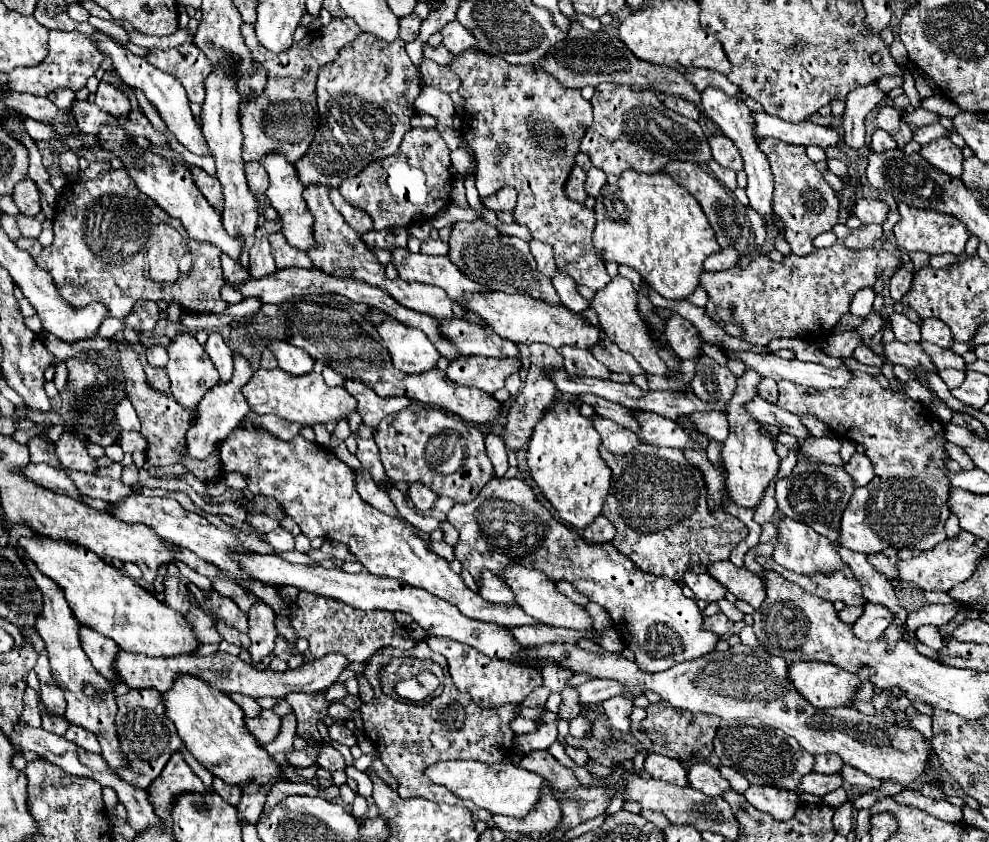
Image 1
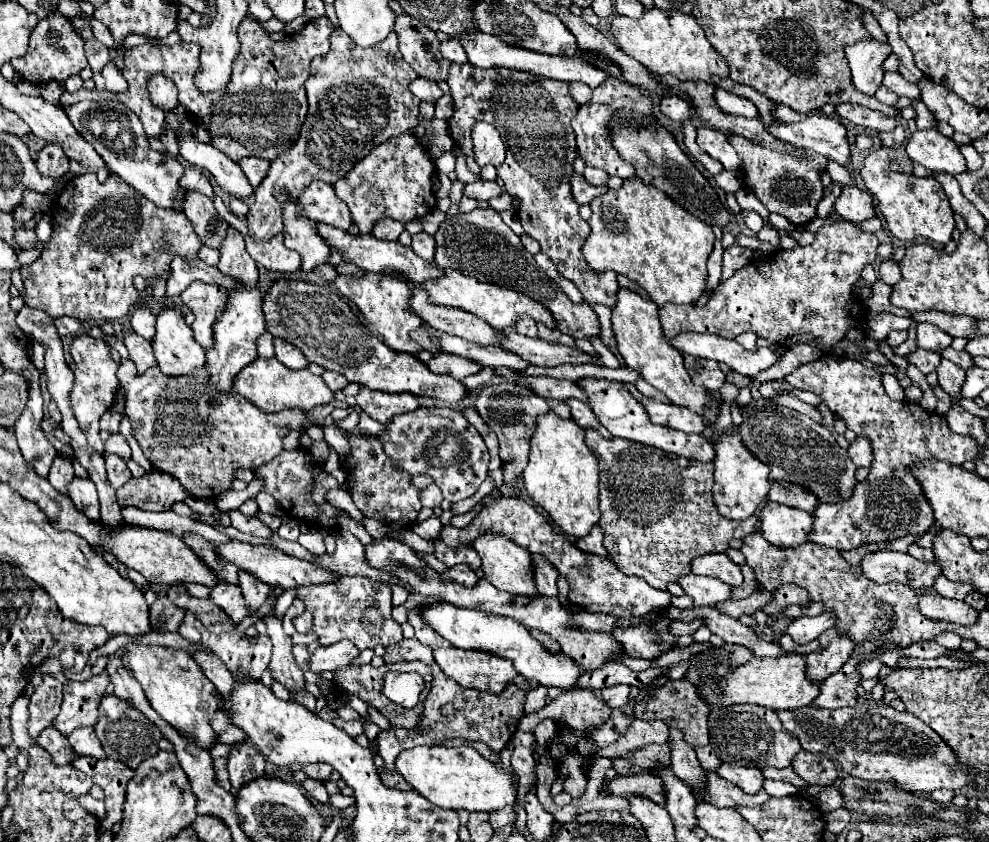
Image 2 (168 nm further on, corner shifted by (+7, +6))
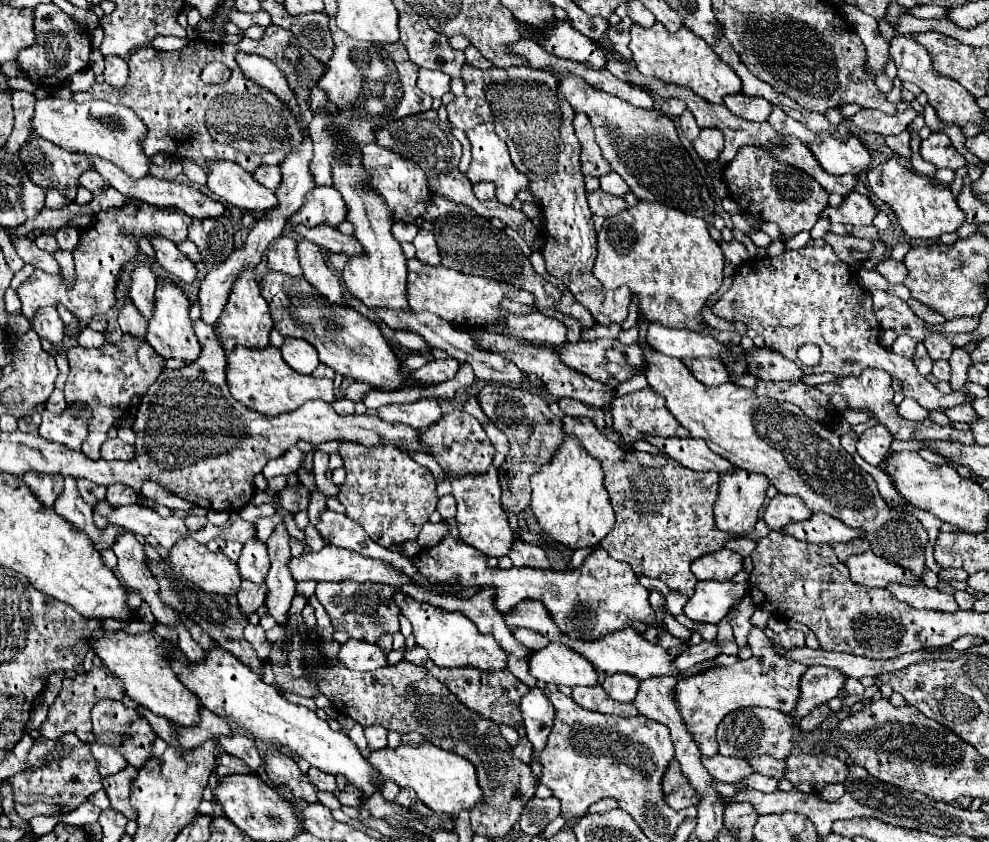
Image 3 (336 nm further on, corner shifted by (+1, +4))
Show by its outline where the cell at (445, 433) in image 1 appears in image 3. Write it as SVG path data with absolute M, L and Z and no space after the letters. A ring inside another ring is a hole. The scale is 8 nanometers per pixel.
M452 410L444 414L434 426L428 426L422 432L422 442L430 446L430 456L440 464L446 476L450 474L484 474L494 458L494 446L486 438L486 432L482 430L480 422L474 420L464 410Z

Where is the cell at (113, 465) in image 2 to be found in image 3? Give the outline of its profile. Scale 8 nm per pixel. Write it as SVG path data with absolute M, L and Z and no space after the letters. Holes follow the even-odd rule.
M114 484L106 492L106 500L112 506L124 506L124 504L134 504L138 500L138 494L134 494L134 490L128 490L128 486Z

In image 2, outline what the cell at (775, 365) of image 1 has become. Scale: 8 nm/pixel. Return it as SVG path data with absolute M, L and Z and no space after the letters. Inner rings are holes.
M682 332L672 340L668 340L668 344L680 350L682 354L692 354L696 358L722 362L734 372L750 378L754 378L758 372L774 364L774 354L770 352L770 348L758 348L758 352L746 352L736 340L720 338L716 334Z

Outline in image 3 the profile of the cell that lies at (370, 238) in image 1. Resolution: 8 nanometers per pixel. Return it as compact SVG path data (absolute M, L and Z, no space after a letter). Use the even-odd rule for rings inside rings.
M394 222L394 226L392 226L392 236L394 236L398 242L412 242L416 234L418 234L418 226L416 226L416 224Z

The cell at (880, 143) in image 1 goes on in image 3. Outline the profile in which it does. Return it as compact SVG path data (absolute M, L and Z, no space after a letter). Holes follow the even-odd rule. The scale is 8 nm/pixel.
M890 158L874 168L868 170L868 184L874 196L878 196L890 210L896 214L902 232L910 238L940 238L946 232L956 232L956 228L964 222L966 214L956 204L952 192L948 186L938 184L930 180L928 176L922 176L904 164L900 164L896 158Z

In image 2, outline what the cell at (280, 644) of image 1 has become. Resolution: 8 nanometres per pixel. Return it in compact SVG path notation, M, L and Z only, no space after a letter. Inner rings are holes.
M292 588L292 590L286 590L280 598L278 598L278 602L276 602L276 612L278 612L278 616L284 616L284 612L290 608L290 604L294 602L294 598L296 598L296 590Z

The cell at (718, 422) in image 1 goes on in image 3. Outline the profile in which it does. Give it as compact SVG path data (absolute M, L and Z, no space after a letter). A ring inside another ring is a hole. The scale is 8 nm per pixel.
M650 386L638 390L638 392L624 394L624 396L616 398L614 404L612 404L612 418L614 418L614 430L622 434L622 438L624 438L622 448L626 448L626 450L630 450L632 442L640 440L642 432L658 434L658 436L680 436L680 438L690 436L690 432L684 426L678 426L678 420L666 408L664 398L658 396Z

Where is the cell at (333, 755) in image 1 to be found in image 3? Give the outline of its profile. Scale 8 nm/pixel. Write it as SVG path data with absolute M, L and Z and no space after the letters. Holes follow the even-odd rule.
M310 768L310 770L308 770L308 778L310 778L310 782L312 782L318 790L324 790L324 792L336 790L336 780L334 780L332 774L324 774L324 772L320 772L318 768Z

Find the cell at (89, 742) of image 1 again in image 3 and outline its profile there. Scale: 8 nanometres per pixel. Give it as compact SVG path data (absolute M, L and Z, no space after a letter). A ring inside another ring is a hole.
M92 742L90 752L94 754L94 758L98 762L100 776L116 774L126 766L126 760L122 758L122 754L118 754L118 750L110 750L110 746L102 746L98 742Z

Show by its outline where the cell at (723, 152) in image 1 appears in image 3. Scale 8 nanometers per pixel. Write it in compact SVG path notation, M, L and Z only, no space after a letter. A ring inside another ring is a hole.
M704 128L694 140L694 148L702 160L718 160L720 152L724 150L724 136L720 130Z

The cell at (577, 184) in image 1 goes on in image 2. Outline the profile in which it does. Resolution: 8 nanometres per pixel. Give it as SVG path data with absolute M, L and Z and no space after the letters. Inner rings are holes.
M574 174L572 176L572 194L574 194L574 200L578 204L590 204L594 198L602 196L604 192L608 192L608 186L590 186L582 174Z

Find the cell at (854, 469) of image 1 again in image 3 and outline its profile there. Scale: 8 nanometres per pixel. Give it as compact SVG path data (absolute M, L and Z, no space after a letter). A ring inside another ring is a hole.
M876 424L872 428L868 428L860 438L858 438L858 454L872 466L878 466L884 458L884 454L890 450L890 444L892 444L892 436L890 432L882 426L882 424Z

